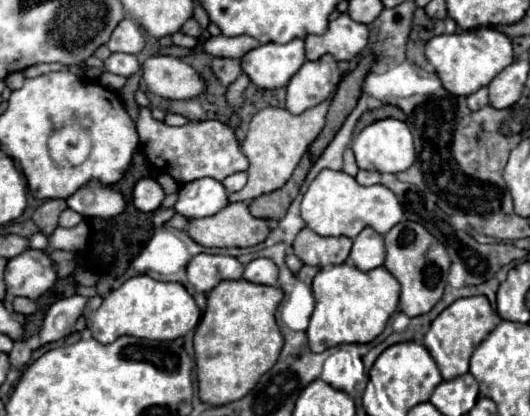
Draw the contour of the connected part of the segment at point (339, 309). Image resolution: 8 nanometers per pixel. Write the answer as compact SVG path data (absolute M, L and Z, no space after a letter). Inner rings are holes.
M338 264L322 268L314 276L312 292L316 298L316 306L310 316L306 336L312 352L324 352L332 346L346 342L358 342L358 344L372 342L384 330L388 318L394 314L398 306L400 284L382 266L374 268L372 272L360 272L356 266Z

